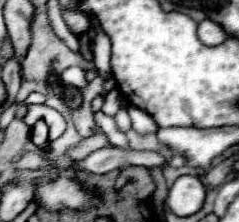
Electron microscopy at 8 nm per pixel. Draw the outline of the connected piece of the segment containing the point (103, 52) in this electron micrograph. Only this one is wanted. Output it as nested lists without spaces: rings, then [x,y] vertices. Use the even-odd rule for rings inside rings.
[[[98,33],[96,35],[96,47],[94,47],[94,65],[100,73],[100,77],[104,81],[112,79],[112,73],[110,73],[110,41],[104,33]]]

